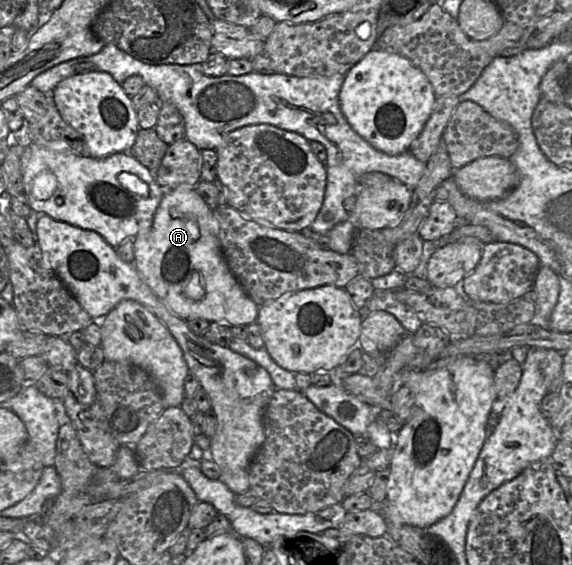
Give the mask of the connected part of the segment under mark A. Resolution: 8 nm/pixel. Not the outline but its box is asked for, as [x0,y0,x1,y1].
[133,186,259,325]

